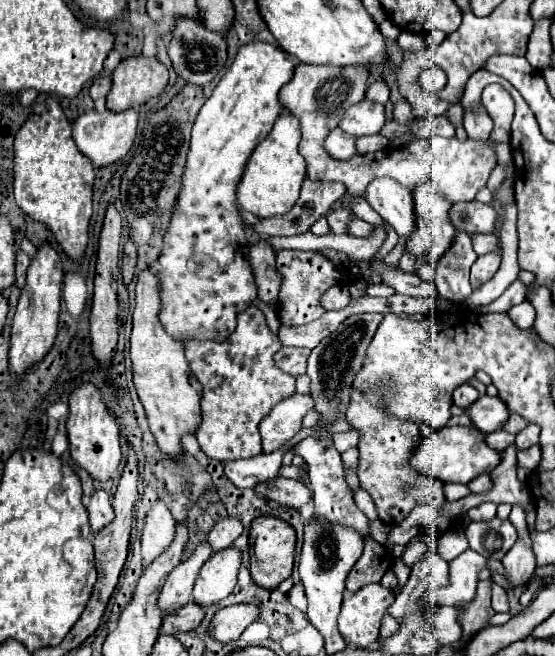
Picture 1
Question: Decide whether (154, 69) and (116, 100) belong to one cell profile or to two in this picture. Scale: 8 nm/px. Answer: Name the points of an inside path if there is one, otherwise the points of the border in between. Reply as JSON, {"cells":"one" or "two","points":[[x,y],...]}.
{"cells":"one","points":[[154,84],[134,84]]}

